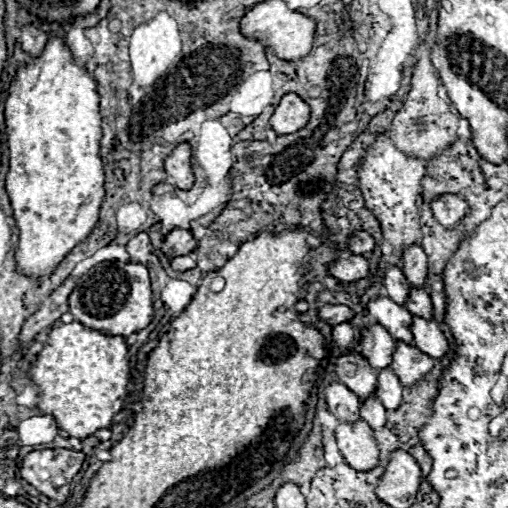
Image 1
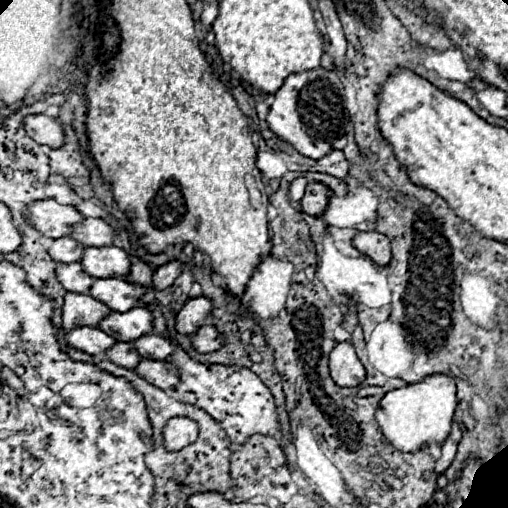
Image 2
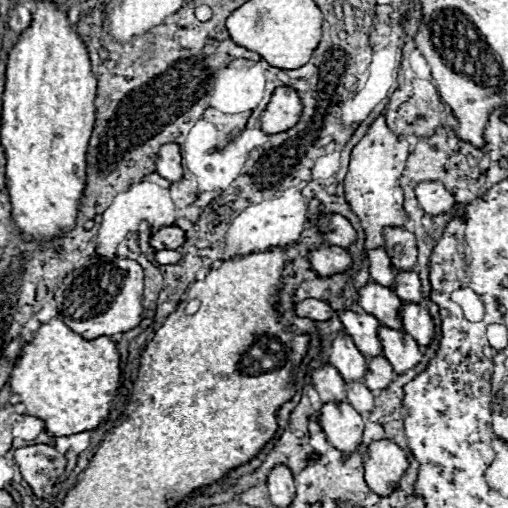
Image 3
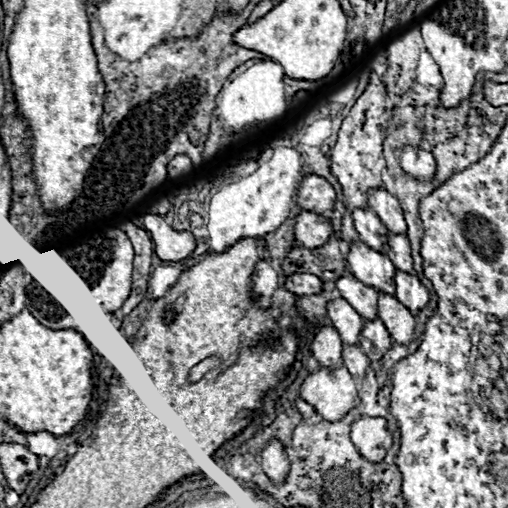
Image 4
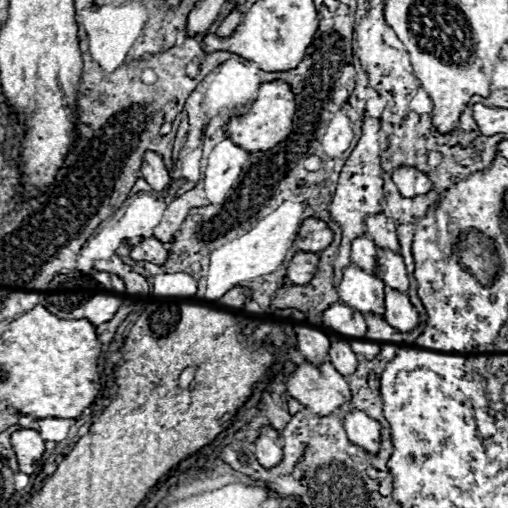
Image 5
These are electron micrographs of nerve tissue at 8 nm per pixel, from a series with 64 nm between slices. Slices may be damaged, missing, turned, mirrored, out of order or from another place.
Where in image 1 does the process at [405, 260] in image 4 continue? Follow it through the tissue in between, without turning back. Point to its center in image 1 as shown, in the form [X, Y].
[419, 303]

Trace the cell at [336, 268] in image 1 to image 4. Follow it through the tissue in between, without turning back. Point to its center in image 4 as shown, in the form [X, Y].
[311, 229]

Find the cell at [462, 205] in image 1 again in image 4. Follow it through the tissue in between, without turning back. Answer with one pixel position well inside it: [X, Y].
[421, 164]

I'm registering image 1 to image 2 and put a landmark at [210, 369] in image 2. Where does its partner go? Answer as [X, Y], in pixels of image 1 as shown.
[372, 218]

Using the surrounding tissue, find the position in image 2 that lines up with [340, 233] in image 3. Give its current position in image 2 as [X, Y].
[218, 335]

